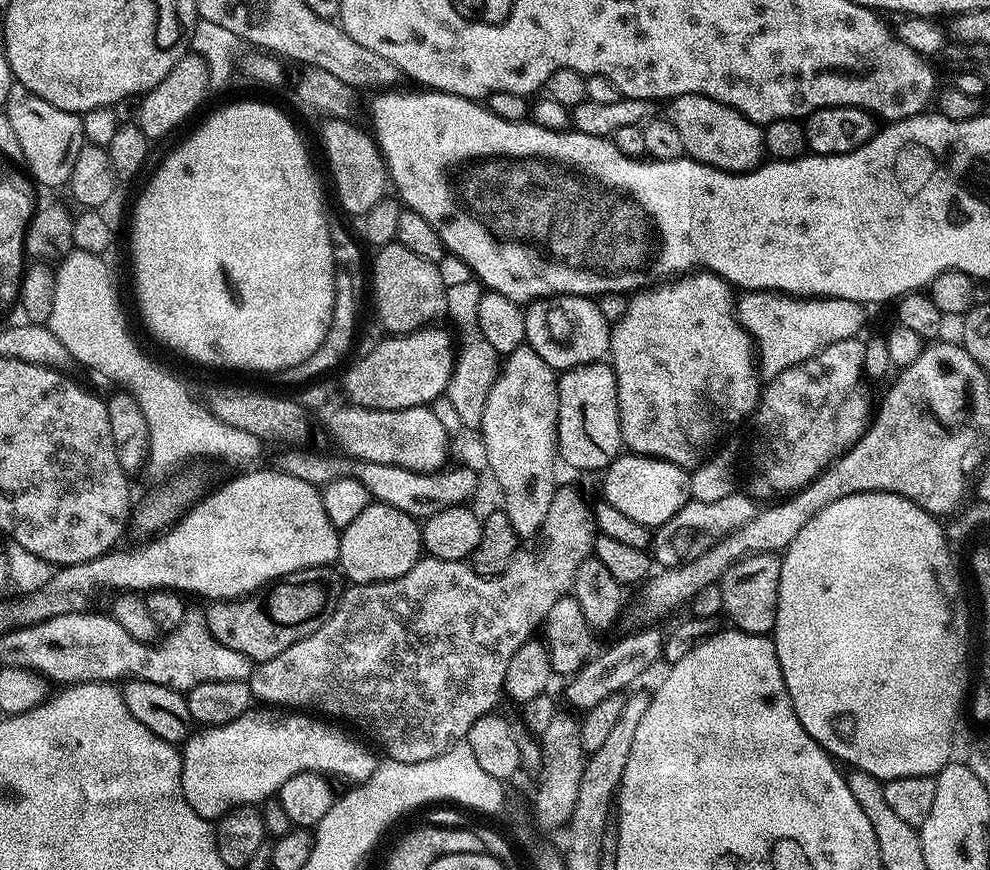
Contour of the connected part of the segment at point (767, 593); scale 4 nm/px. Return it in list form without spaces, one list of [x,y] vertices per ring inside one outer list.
[[[754,552],[734,561],[719,578],[722,590],[723,615],[733,620],[741,632],[758,634],[771,633],[776,627],[776,603],[780,585],[781,557],[774,552]]]

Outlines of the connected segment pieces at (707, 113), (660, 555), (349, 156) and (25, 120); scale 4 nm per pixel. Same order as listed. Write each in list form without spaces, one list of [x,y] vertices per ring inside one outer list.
[[[682,94],[671,97],[666,107],[666,117],[678,130],[684,151],[691,159],[734,173],[751,172],[765,159],[763,127],[730,105],[712,100],[709,96]]]
[[[739,492],[726,495],[716,503],[691,499],[674,518],[661,524],[655,531],[652,543],[653,557],[661,567],[672,567],[693,560],[698,554],[708,550],[710,545],[716,544],[726,533],[732,532],[756,516],[757,511],[757,504]]]
[[[328,118],[320,128],[320,140],[324,143],[324,152],[328,155],[328,164],[332,167],[332,184],[336,187],[336,200],[352,215],[358,218],[370,206],[374,206],[379,200],[385,199],[387,188],[390,188],[390,177],[388,165],[384,162],[384,153],[380,151],[380,146],[370,135],[367,136],[362,129],[352,120],[341,120],[339,118]]]
[[[17,83],[9,88],[8,100],[2,108],[3,111],[8,111],[8,124],[16,135],[16,144],[20,147],[25,162],[28,163],[27,171],[31,179],[48,188],[56,188],[59,184],[67,185],[74,170],[74,162],[78,159],[78,150],[82,150],[86,143],[83,119],[77,113],[50,106],[50,102],[38,98],[38,94]]]

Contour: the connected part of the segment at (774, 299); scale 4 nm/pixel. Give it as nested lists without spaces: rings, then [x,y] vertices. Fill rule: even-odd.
[[[765,290],[745,291],[736,302],[736,316],[758,349],[758,372],[764,378],[777,376],[782,370],[822,351],[827,344],[859,337],[864,328],[864,312],[865,305],[846,298],[801,298]]]

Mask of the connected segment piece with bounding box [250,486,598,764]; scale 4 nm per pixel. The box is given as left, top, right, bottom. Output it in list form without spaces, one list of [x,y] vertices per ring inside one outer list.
[[[557,487],[554,498],[550,502],[550,510],[546,510],[546,518],[542,522],[540,531],[534,537],[536,545],[533,548],[521,547],[514,554],[510,566],[500,576],[480,576],[471,566],[471,563],[463,560],[443,560],[425,555],[406,574],[402,574],[393,580],[383,580],[373,584],[352,584],[345,587],[340,594],[340,601],[325,624],[318,626],[314,634],[294,642],[290,650],[282,650],[278,658],[259,661],[252,669],[252,694],[261,705],[275,706],[284,710],[307,710],[309,713],[319,713],[321,717],[332,722],[340,722],[344,719],[345,725],[355,722],[357,733],[365,732],[377,749],[384,751],[383,755],[390,760],[398,762],[426,762],[430,758],[438,758],[447,752],[454,742],[465,739],[468,731],[478,718],[491,713],[496,708],[495,704],[502,699],[501,692],[504,689],[507,667],[511,659],[517,654],[520,647],[532,637],[532,630],[543,625],[545,618],[550,614],[550,606],[558,602],[558,598],[569,595],[572,591],[574,574],[584,559],[593,555],[594,545],[598,529],[594,515],[593,505],[584,501],[584,496],[576,488]]]

